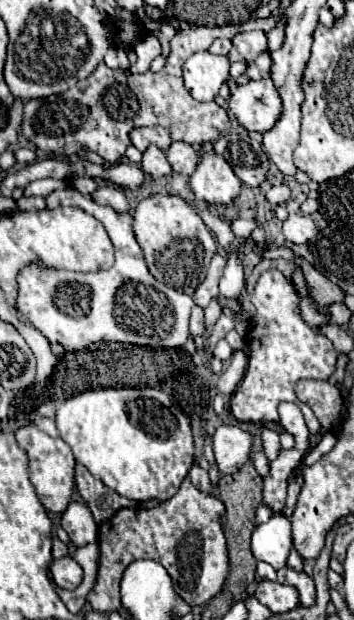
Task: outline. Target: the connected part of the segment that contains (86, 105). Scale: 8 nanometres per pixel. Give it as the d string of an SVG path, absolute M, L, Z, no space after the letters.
M270 16L264 20L254 18L238 26L196 26L188 30L178 30L176 36L170 40L170 54L160 72L148 70L144 74L134 74L126 68L112 70L102 62L94 74L80 80L74 88L50 98L34 98L26 102L22 134L32 146L50 154L74 156L78 150L86 148L100 154L106 162L120 162L124 158L126 148L132 144L130 130L138 126L160 124L170 132L172 140L182 140L188 144L214 142L222 132L230 128L230 118L226 110L216 102L198 102L190 96L190 92L184 88L182 64L194 52L208 50L214 38L232 38L234 34L244 30L268 32L276 22L278 16Z

